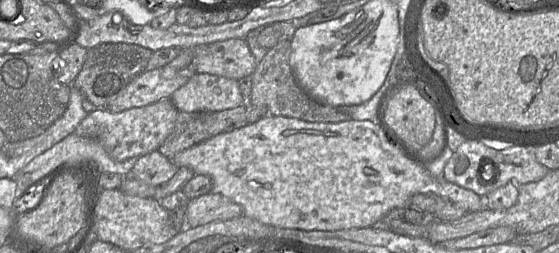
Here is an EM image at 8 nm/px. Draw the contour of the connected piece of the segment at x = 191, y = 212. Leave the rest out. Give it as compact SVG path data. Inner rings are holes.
M210 192L190 199L186 207L186 227L196 227L216 220L229 220L243 215L240 205L231 199Z

